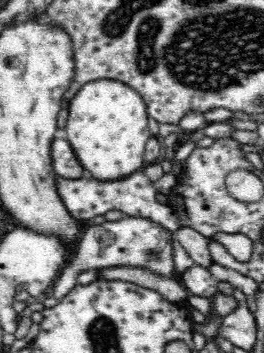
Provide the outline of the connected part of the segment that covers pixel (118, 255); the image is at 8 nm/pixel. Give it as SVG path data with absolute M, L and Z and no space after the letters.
M124 216L116 222L104 222L88 228L83 233L75 260L68 262L68 267L63 269L59 278L52 285L53 299L59 301L68 291L73 289L76 284L75 280L81 270L95 269L99 267L145 267L151 269L154 273L159 273L167 278L167 281L173 279L174 260L172 250L173 232L165 229L162 225L149 219L140 217Z

